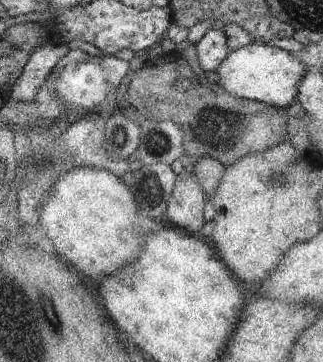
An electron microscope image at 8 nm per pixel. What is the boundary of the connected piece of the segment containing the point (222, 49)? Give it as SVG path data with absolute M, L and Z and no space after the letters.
M221 28L208 30L198 43L194 45L196 59L204 73L216 75L220 64L228 57L226 34Z

